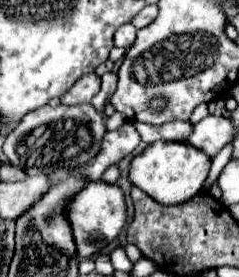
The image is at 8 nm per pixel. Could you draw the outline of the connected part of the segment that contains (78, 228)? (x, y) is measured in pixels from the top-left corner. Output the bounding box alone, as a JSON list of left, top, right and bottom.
[69,180,127,258]

